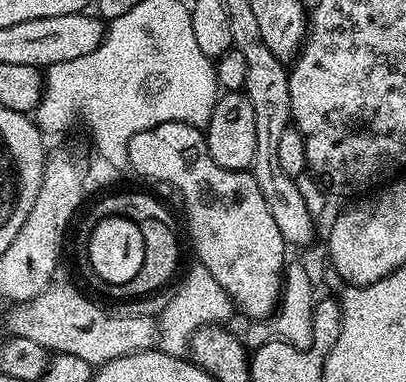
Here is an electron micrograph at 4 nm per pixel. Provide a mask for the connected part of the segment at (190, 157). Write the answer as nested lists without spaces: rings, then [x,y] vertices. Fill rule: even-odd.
[[[166,122],[145,132],[137,132],[133,140],[129,140],[127,166],[135,169],[143,178],[168,182],[173,189],[183,193],[183,206],[187,209],[187,230],[195,241],[194,257],[221,284],[234,301],[239,314],[243,313],[247,320],[268,317],[278,307],[285,281],[285,274],[282,274],[285,243],[253,174],[247,170],[221,168],[221,164],[217,164],[217,160],[209,156],[206,133],[200,127],[184,122]]]

